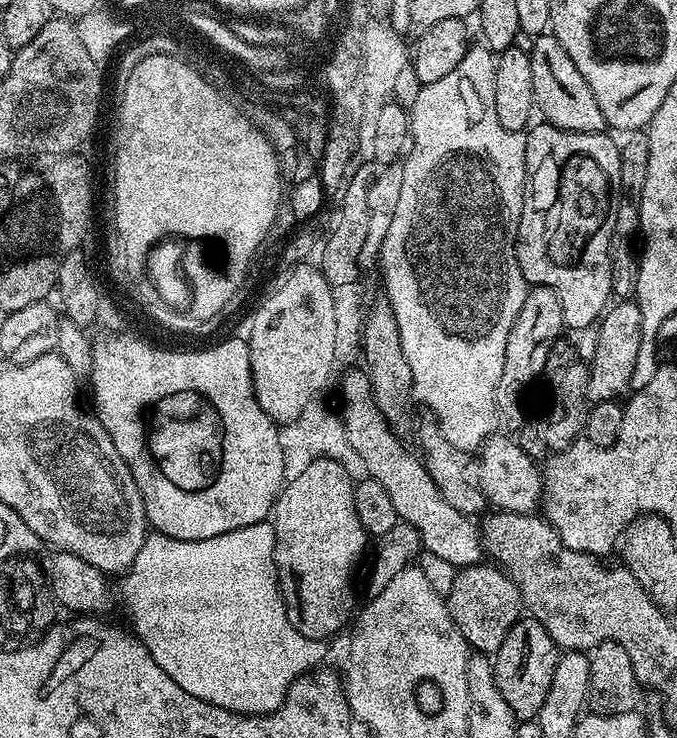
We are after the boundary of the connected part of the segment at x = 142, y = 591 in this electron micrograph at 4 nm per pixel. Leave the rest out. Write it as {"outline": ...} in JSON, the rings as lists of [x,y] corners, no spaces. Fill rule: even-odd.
{"outline":[[[271,522],[242,526],[238,530],[230,530],[226,534],[218,534],[205,540],[179,540],[152,530],[149,531],[146,542],[142,542],[138,558],[134,558],[128,571],[119,577],[118,596],[119,599],[120,596],[124,599],[124,604],[132,615],[131,631],[144,643],[154,662],[158,662],[158,666],[162,666],[162,670],[166,670],[166,674],[170,674],[170,678],[174,678],[174,682],[178,682],[178,686],[182,686],[186,694],[194,694],[194,698],[202,698],[202,702],[210,702],[210,706],[222,706],[222,710],[236,712],[239,716],[269,716],[272,712],[277,712],[287,698],[292,683],[319,665],[316,663],[323,658],[326,647],[325,641],[311,640],[294,630],[294,622],[290,622],[286,614],[286,606],[280,593],[280,580],[276,576],[275,545],[276,531]]]}

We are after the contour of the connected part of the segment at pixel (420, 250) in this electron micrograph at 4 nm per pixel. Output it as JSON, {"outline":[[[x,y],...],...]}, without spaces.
{"outline":[[[487,46],[469,47],[468,52],[450,70],[438,78],[438,82],[430,82],[418,90],[418,99],[410,109],[412,134],[410,147],[403,161],[402,190],[398,193],[398,207],[394,210],[394,222],[390,222],[390,230],[386,230],[386,238],[380,251],[379,271],[384,271],[384,288],[386,299],[394,310],[395,322],[398,324],[399,338],[402,341],[403,357],[410,365],[415,380],[413,395],[436,413],[436,421],[440,432],[456,449],[465,453],[481,449],[491,435],[499,428],[500,423],[500,389],[505,366],[506,342],[510,338],[510,330],[514,326],[514,318],[518,318],[518,310],[522,310],[522,302],[526,302],[530,291],[528,280],[522,274],[516,257],[516,227],[524,209],[524,189],[528,182],[526,174],[526,135],[524,132],[511,132],[498,122],[498,110],[494,110],[494,70],[496,56]]]}

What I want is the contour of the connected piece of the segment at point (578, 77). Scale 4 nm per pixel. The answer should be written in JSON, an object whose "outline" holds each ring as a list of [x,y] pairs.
{"outline":[[[551,34],[537,35],[532,42],[530,58],[530,71],[534,78],[535,107],[547,123],[558,126],[562,130],[571,132],[604,132],[606,125],[602,118],[602,110],[598,110],[598,102],[590,86],[586,86],[586,78],[578,66],[570,59],[570,54],[562,50],[562,46]]]}

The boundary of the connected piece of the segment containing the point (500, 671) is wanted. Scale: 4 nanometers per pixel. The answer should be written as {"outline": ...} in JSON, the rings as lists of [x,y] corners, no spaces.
{"outline":[[[522,618],[502,638],[502,646],[494,653],[492,673],[494,682],[506,698],[506,706],[510,706],[517,721],[532,722],[542,710],[542,702],[546,702],[546,694],[550,694],[550,682],[554,679],[554,666],[561,658],[554,638],[546,634],[546,626],[531,618]]]}

